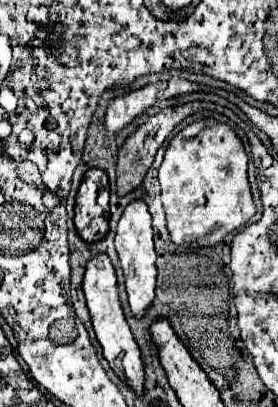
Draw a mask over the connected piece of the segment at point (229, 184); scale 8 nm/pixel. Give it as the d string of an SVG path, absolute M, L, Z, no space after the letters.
M214 118L194 120L170 140L158 178L170 238L176 244L216 246L224 240L224 234L256 214L244 144L228 124Z

